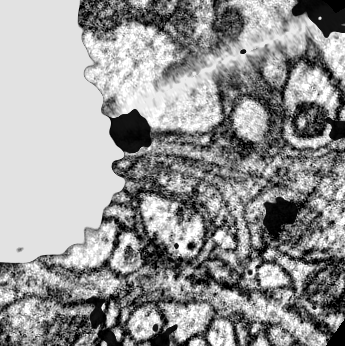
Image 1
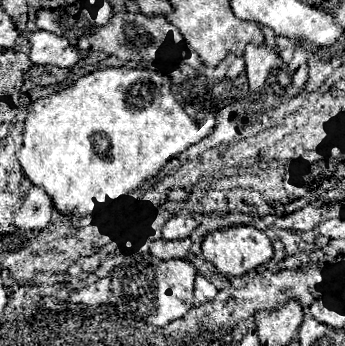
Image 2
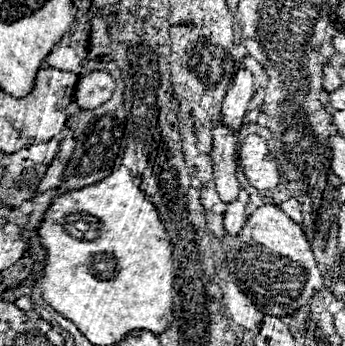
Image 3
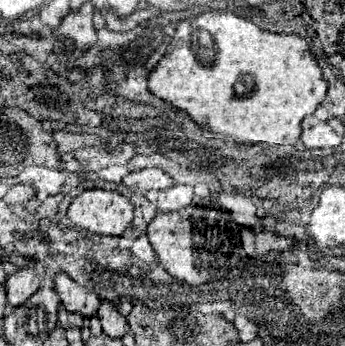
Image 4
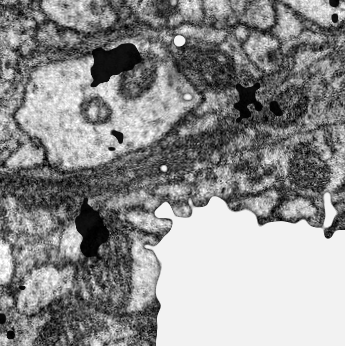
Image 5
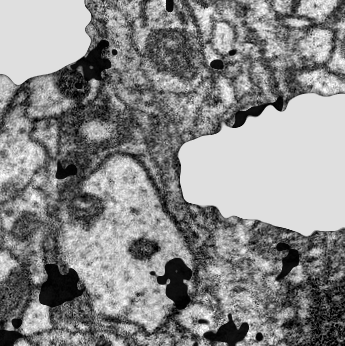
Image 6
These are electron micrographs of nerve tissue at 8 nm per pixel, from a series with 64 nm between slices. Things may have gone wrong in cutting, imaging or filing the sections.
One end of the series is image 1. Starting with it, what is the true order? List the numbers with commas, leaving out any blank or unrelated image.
1, 6, 2, 4, 5, 3

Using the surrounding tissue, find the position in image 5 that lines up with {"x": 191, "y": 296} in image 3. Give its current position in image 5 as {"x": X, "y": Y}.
{"x": 76, "y": 185}

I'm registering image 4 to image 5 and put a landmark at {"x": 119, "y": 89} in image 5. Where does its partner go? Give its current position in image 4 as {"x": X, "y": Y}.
{"x": 226, "y": 64}

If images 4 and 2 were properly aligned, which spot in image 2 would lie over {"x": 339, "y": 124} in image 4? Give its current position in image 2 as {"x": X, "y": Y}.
{"x": 10, "y": 203}

